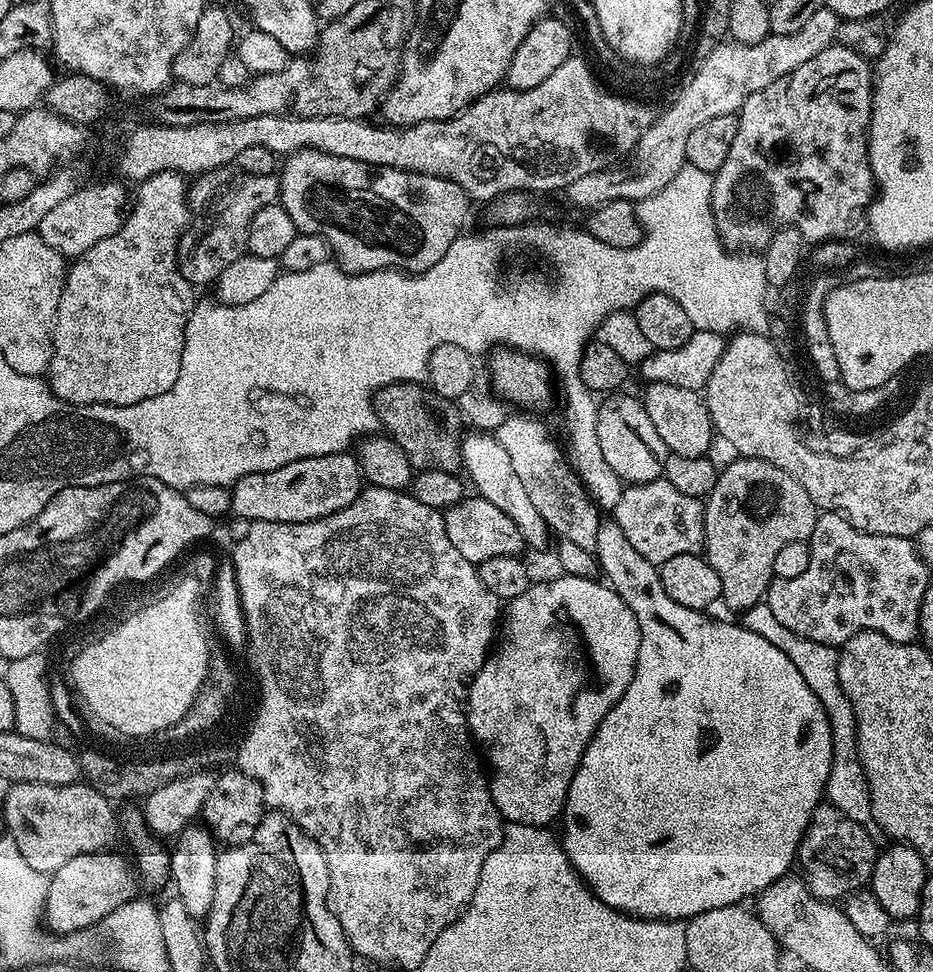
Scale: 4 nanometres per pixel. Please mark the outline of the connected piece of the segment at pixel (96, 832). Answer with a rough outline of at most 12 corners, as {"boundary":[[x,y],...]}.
{"boundary":[[87,782],[13,783],[7,835],[54,873],[116,840],[116,812]]}

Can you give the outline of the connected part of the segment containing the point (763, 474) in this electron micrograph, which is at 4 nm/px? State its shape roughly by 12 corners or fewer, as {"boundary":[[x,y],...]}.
{"boundary":[[753,456],[703,501],[720,600],[767,597],[774,557],[818,528],[810,494]]}

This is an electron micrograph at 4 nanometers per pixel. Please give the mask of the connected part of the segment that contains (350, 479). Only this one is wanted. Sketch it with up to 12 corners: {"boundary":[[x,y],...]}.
{"boundary":[[351,451],[231,485],[244,522],[314,522],[362,491]]}

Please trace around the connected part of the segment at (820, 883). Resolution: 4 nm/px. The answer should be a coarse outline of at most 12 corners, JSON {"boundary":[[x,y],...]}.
{"boundary":[[821,802],[800,840],[813,896],[840,902],[871,881],[878,846]]}

